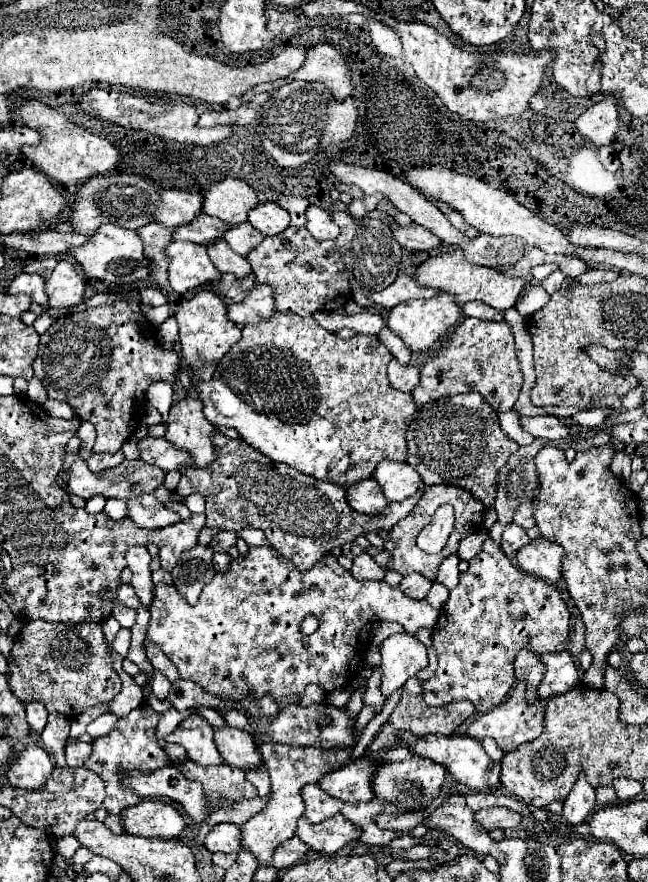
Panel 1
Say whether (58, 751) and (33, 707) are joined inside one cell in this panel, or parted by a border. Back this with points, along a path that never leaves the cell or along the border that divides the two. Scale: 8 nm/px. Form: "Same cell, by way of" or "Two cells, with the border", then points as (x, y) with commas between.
Two cells, with the border (38, 740), (41, 736), (41, 733), (43, 732), (43, 729), (45, 728), (45, 725), (47, 724), (48, 714)

